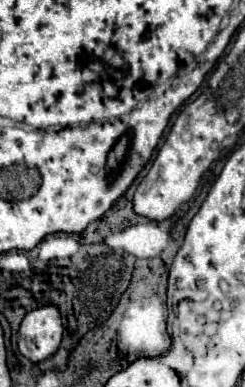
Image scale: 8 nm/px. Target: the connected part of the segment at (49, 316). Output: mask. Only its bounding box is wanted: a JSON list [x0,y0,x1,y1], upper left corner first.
[19,306,63,364]

